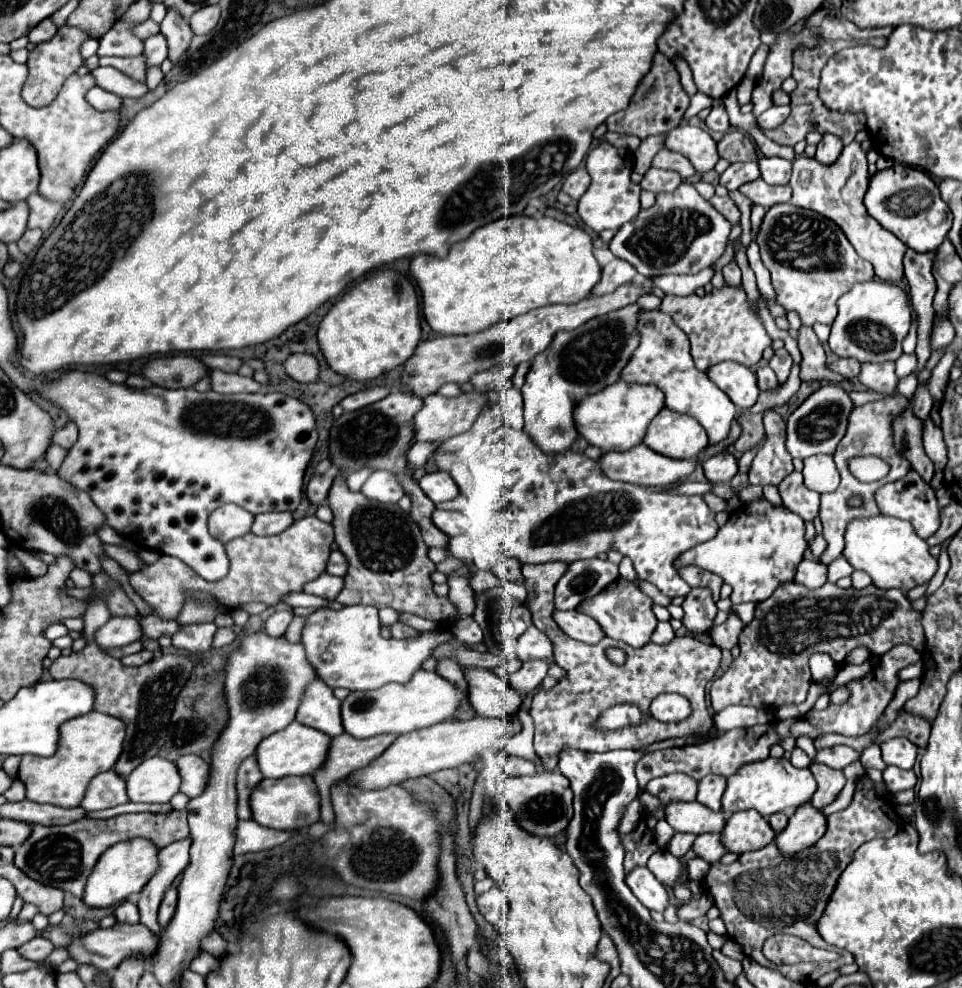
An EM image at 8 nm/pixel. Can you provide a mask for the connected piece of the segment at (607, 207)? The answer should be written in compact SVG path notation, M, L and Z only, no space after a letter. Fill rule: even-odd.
M599 142L587 156L587 172L591 176L591 186L587 192L579 198L577 212L581 220L595 232L601 230L619 230L627 220L635 218L639 212L639 196L641 186L633 184L629 174L633 170L633 156L625 148L615 148L609 142Z

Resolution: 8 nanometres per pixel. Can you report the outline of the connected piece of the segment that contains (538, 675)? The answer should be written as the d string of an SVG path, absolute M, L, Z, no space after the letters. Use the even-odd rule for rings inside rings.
M543 658L543 660L529 660L521 666L519 672L509 676L509 682L513 684L513 688L519 694L527 694L531 690L535 690L541 680L547 676L547 670L555 664L553 658Z

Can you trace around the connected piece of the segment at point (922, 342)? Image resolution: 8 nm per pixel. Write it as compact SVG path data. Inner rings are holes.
M907 250L903 258L903 272L909 280L909 296L911 306L917 314L917 345L915 356L917 356L917 368L915 372L921 372L931 356L930 338L933 326L933 296L935 296L935 278L931 274L935 252L913 252Z

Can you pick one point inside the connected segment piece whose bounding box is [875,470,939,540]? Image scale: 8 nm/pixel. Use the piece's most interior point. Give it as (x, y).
(911, 498)

